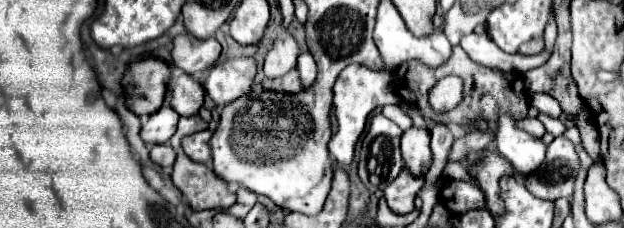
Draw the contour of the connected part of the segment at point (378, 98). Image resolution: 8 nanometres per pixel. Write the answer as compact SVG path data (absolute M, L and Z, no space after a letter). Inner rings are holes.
M354 63L354 65L348 65L334 83L332 107L338 121L338 131L332 135L328 149L330 149L330 155L340 165L344 165L346 171L350 171L350 163L354 159L354 145L366 127L368 113L372 113L376 107L382 107L386 103L398 103L398 95L394 95L394 89L390 87L390 79L392 75L388 71L372 71L364 65Z

